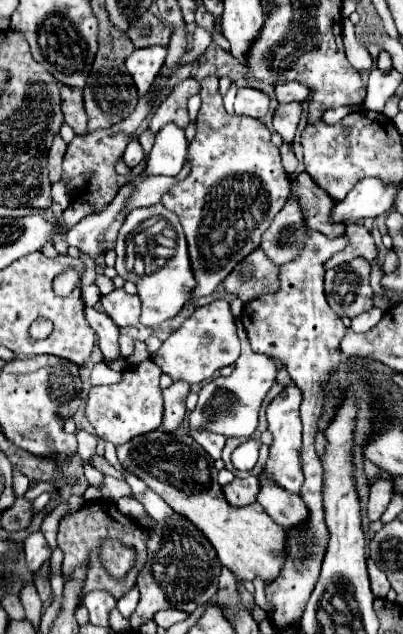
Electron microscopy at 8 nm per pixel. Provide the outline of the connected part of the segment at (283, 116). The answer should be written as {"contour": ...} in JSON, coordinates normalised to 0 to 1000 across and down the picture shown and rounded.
{"contour":[[[744,162],[690,166],[690,172],[680,178],[680,203],[710,229],[725,229],[744,185],[749,185],[749,166]]]}

